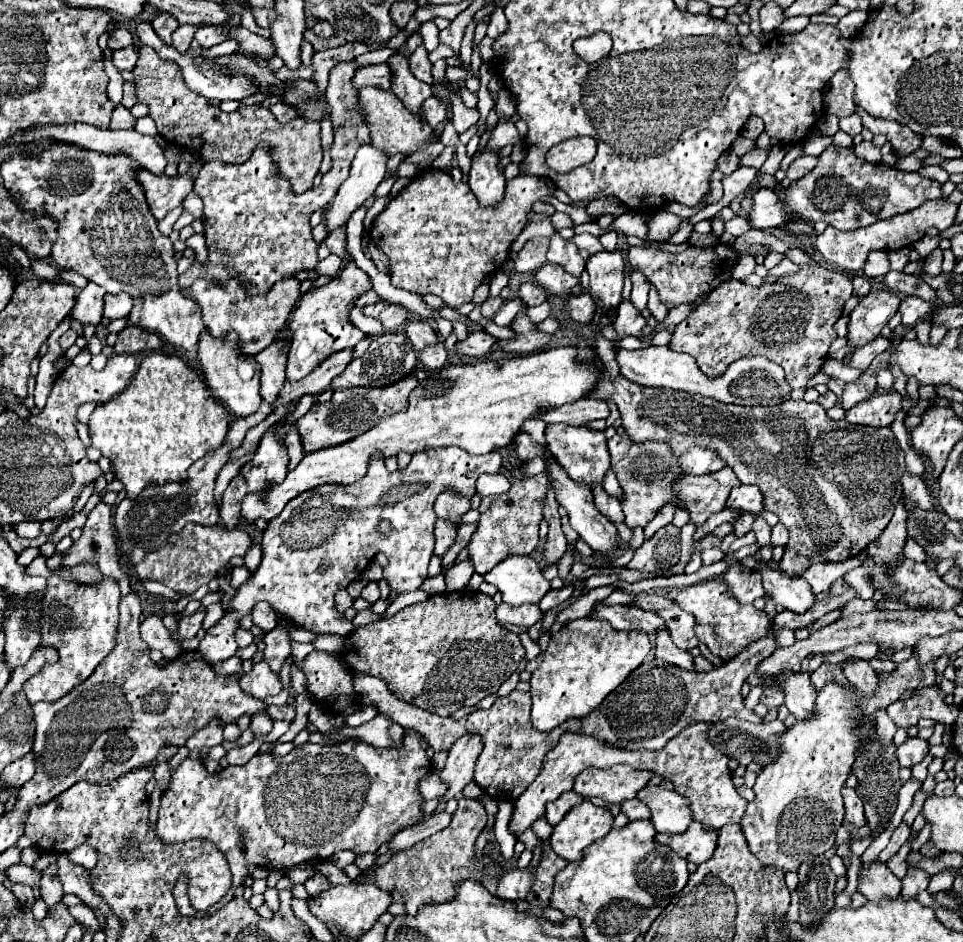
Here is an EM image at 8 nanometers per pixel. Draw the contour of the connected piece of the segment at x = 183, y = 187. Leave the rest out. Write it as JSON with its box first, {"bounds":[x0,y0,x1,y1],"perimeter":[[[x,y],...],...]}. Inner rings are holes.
{"bounds":[135,169,193,221],"perimeter":[[[137,169],[135,179],[143,187],[147,205],[157,221],[161,221],[169,211],[181,207],[183,199],[193,189],[193,179],[189,175],[177,175],[177,177],[157,177],[149,173],[147,169]]]}

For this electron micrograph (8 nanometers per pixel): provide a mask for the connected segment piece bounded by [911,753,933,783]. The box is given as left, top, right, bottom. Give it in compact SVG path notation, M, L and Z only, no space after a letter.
M929 753L921 763L917 763L915 767L911 767L911 771L913 771L913 779L917 779L917 781L925 781L925 777L927 777L927 765L931 763L931 759L933 759L933 755Z

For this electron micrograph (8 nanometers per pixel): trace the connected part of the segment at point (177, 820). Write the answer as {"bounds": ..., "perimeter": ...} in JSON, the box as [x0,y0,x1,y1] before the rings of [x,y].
{"bounds":[155,729,431,917],"perimeter":[[[405,729],[403,747],[401,747],[401,749],[395,749],[395,747],[381,749],[381,747],[367,745],[367,743],[363,743],[363,741],[345,741],[345,743],[327,743],[327,745],[317,745],[306,742],[301,745],[301,747],[295,747],[283,761],[275,761],[275,759],[271,759],[271,753],[263,753],[263,755],[253,757],[249,763],[245,763],[245,765],[241,765],[241,767],[231,767],[231,765],[229,765],[229,767],[225,767],[225,769],[221,769],[221,771],[217,771],[217,773],[209,773],[209,771],[205,769],[205,765],[203,765],[201,759],[189,759],[189,757],[187,757],[187,759],[179,765],[179,771],[175,771],[175,773],[171,775],[169,785],[167,785],[167,789],[165,789],[163,795],[161,795],[159,821],[157,821],[157,827],[155,827],[157,837],[163,839],[165,843],[183,843],[183,841],[189,841],[189,839],[209,839],[209,841],[227,857],[229,867],[231,867],[231,873],[233,873],[233,887],[231,887],[231,891],[229,891],[217,905],[209,907],[209,909],[203,913],[203,911],[195,911],[195,908],[191,905],[187,896],[188,879],[185,876],[181,876],[173,889],[177,909],[179,909],[181,915],[185,917],[203,917],[203,915],[211,915],[211,913],[219,911],[221,907],[225,907],[225,905],[233,899],[235,889],[237,889],[239,885],[243,885],[243,881],[245,881],[245,877],[247,877],[247,867],[249,867],[251,863],[255,863],[255,865],[259,865],[259,867],[267,867],[267,869],[279,871],[279,869],[289,869],[289,867],[295,867],[295,865],[305,863],[305,861],[311,861],[311,859],[329,859],[331,855],[335,855],[335,853],[339,853],[339,851],[345,851],[345,849],[349,849],[349,851],[353,851],[353,853],[357,853],[357,855],[359,855],[359,853],[367,853],[367,851],[375,853],[385,841],[391,839],[393,833],[397,833],[397,831],[401,831],[401,829],[405,829],[405,827],[411,827],[411,825],[415,825],[415,823],[421,819],[421,809],[419,809],[419,805],[421,805],[423,799],[421,799],[421,795],[419,795],[419,791],[417,791],[417,783],[419,783],[419,779],[431,769],[431,759],[427,757],[425,749],[427,749],[427,739],[425,739],[423,735],[419,735],[419,733],[415,733],[413,729]]]}

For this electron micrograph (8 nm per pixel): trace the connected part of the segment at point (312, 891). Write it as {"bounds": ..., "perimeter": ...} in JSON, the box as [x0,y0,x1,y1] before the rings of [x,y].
{"bounds":[303,871,331,895],"perimeter":[[[315,871],[313,877],[309,877],[303,885],[305,885],[305,889],[307,889],[309,895],[317,895],[319,891],[325,891],[327,887],[331,887],[329,879],[327,879],[323,873],[319,873],[319,871]]]}

